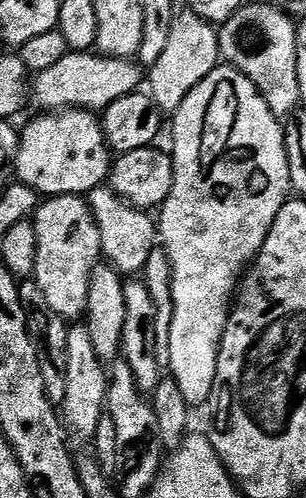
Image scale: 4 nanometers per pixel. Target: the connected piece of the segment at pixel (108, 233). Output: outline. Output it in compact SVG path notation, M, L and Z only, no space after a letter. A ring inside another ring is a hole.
M109 185L95 187L85 197L91 206L95 225L101 235L102 258L124 277L135 277L142 272L149 253L157 249L157 223L148 212L132 207Z

